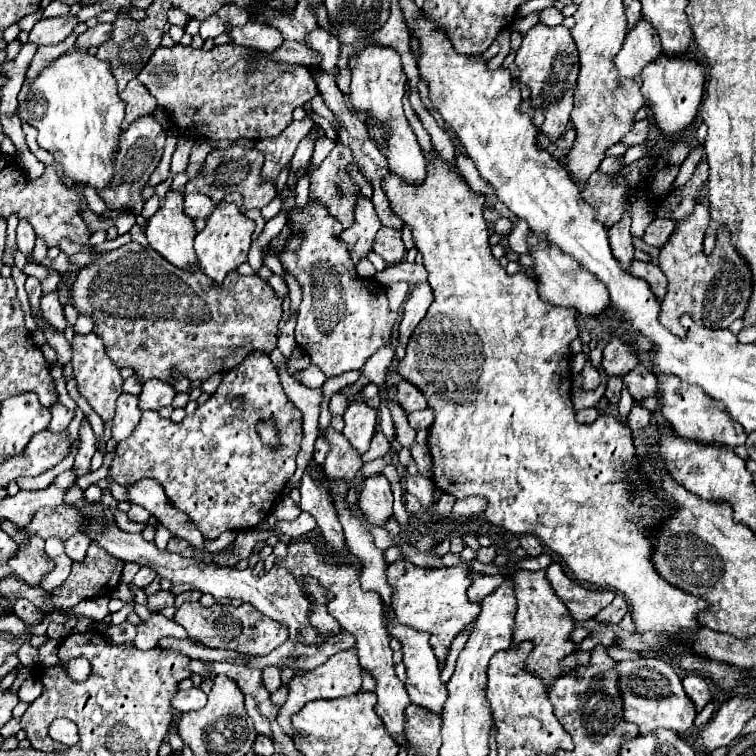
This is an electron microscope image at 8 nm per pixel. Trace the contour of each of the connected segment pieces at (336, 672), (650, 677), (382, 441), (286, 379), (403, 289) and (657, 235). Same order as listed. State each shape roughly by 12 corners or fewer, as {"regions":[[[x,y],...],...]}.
{"regions":[[[356,650],[294,676],[278,724],[290,736],[301,704],[360,692]],[[662,658],[622,660],[624,720],[692,728],[696,708]],[[376,432],[364,462],[386,456],[390,442],[382,432]],[[280,368],[286,396],[304,416],[304,438],[298,468],[283,489],[285,495],[300,487],[318,438],[322,390],[300,386]],[[396,282],[386,288],[392,312],[398,312],[408,296],[410,284]],[[656,218],[644,234],[648,246],[662,248],[676,230],[674,220]]]}

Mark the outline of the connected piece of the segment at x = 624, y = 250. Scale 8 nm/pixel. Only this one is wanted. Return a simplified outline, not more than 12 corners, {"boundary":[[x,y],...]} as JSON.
{"boundary":[[628,214],[608,230],[624,272],[634,260]]}

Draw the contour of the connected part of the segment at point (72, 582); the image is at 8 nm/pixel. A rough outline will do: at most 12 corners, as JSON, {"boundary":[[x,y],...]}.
{"boundary":[[98,544],[52,590],[54,604],[108,596],[124,562]]}

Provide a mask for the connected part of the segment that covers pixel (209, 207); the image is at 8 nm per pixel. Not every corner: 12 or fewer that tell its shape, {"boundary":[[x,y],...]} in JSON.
{"boundary":[[186,194],[190,218],[208,218],[216,206],[204,194]]}

